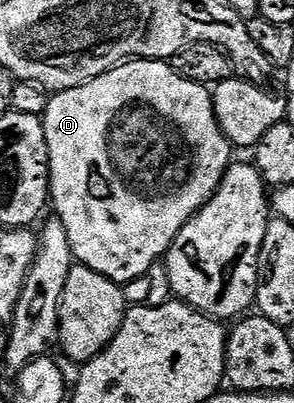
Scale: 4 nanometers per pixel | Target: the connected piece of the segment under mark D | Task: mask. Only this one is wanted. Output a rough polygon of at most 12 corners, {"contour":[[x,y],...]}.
{"contour":[[133,59],[56,91],[49,199],[142,280],[233,162],[208,84]]}

